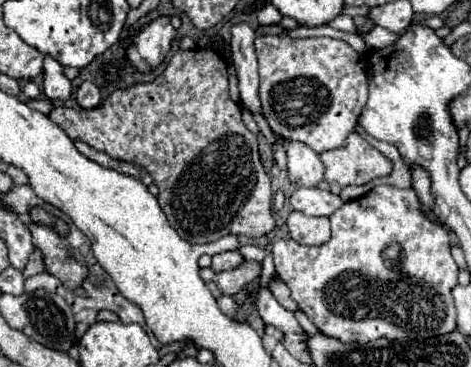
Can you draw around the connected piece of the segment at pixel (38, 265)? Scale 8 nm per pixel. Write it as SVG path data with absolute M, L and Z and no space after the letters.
M35 249L35 251L31 253L31 257L29 257L27 267L23 269L23 275L25 275L25 277L31 277L31 275L37 275L37 273L41 273L41 271L43 271L43 259L41 259L41 251L39 251L39 249Z

